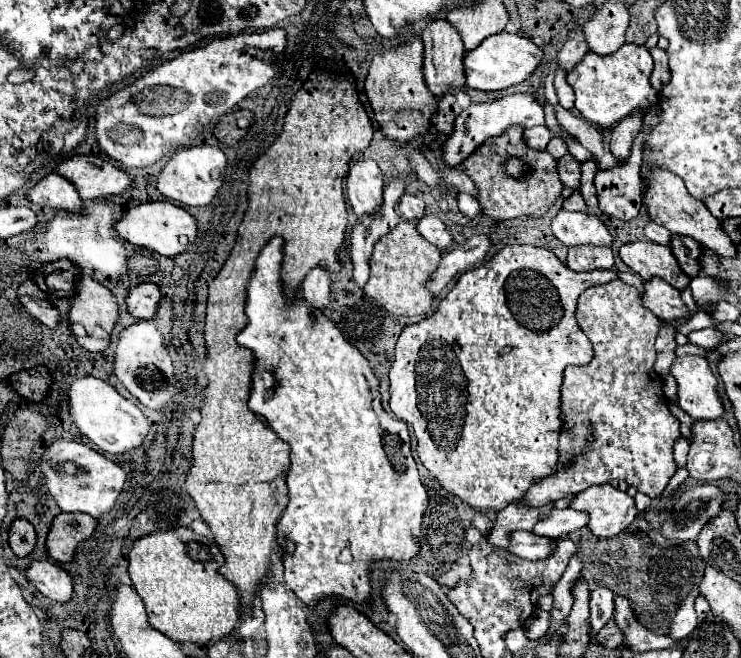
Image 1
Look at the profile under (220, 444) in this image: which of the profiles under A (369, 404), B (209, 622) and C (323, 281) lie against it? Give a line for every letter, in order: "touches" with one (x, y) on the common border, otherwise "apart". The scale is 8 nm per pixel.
A: touches (255, 367)
B: touches (234, 584)
C: touches (309, 272)

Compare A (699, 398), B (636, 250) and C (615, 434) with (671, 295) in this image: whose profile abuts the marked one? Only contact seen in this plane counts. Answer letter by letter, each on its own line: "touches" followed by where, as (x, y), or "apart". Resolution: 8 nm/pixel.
A: apart
B: touches (665, 281)
C: touches (648, 308)

